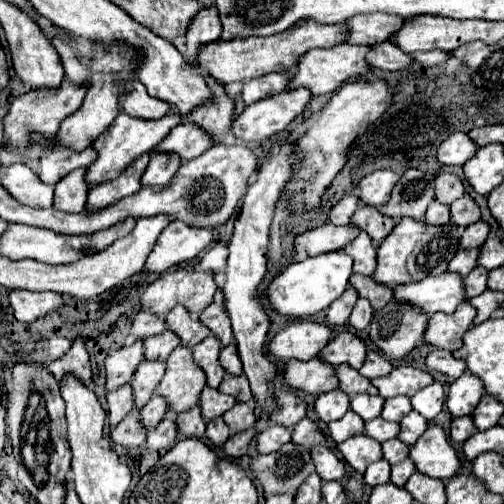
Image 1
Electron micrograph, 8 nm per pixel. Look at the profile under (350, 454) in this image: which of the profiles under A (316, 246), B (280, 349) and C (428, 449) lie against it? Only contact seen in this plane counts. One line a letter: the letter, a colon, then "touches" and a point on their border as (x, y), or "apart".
A: apart
B: apart
C: apart

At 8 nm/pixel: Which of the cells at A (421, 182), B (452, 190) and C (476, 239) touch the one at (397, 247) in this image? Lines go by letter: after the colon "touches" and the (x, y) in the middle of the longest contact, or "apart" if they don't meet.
A: touches (409, 217)
B: apart
C: touches (458, 239)

